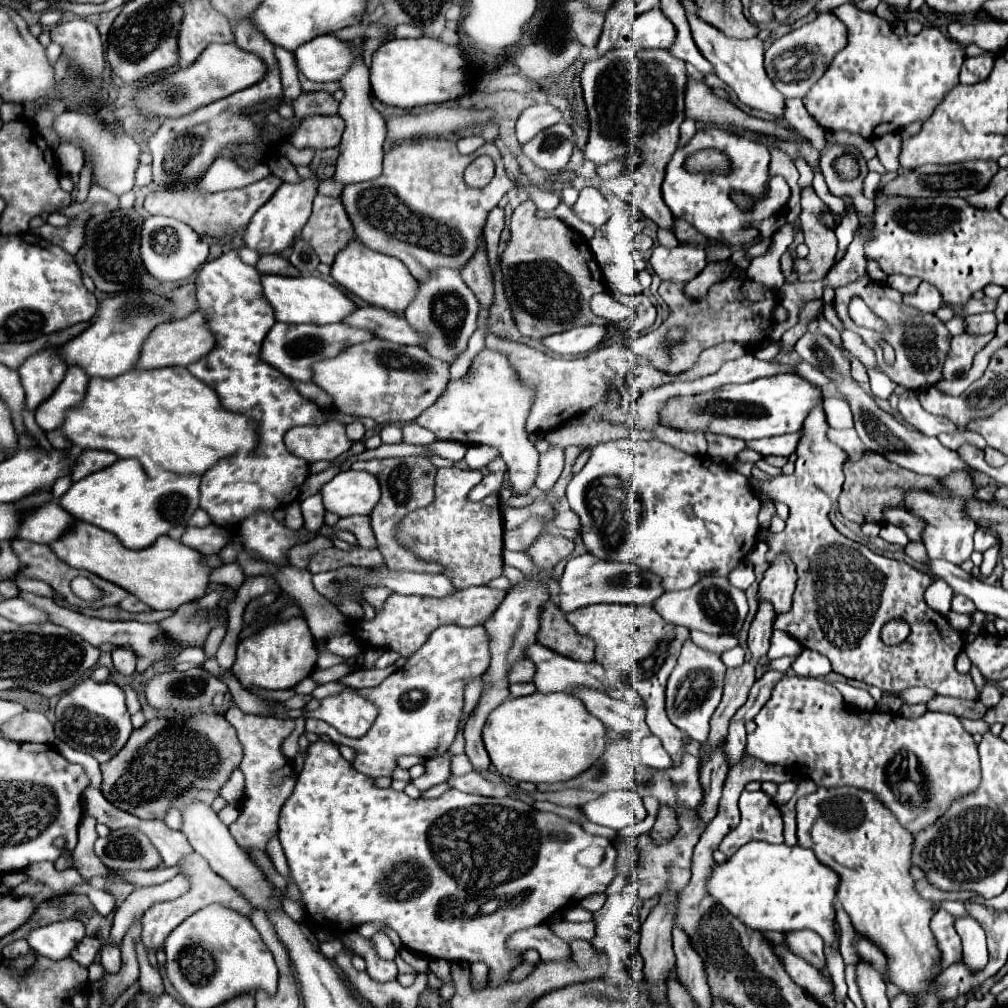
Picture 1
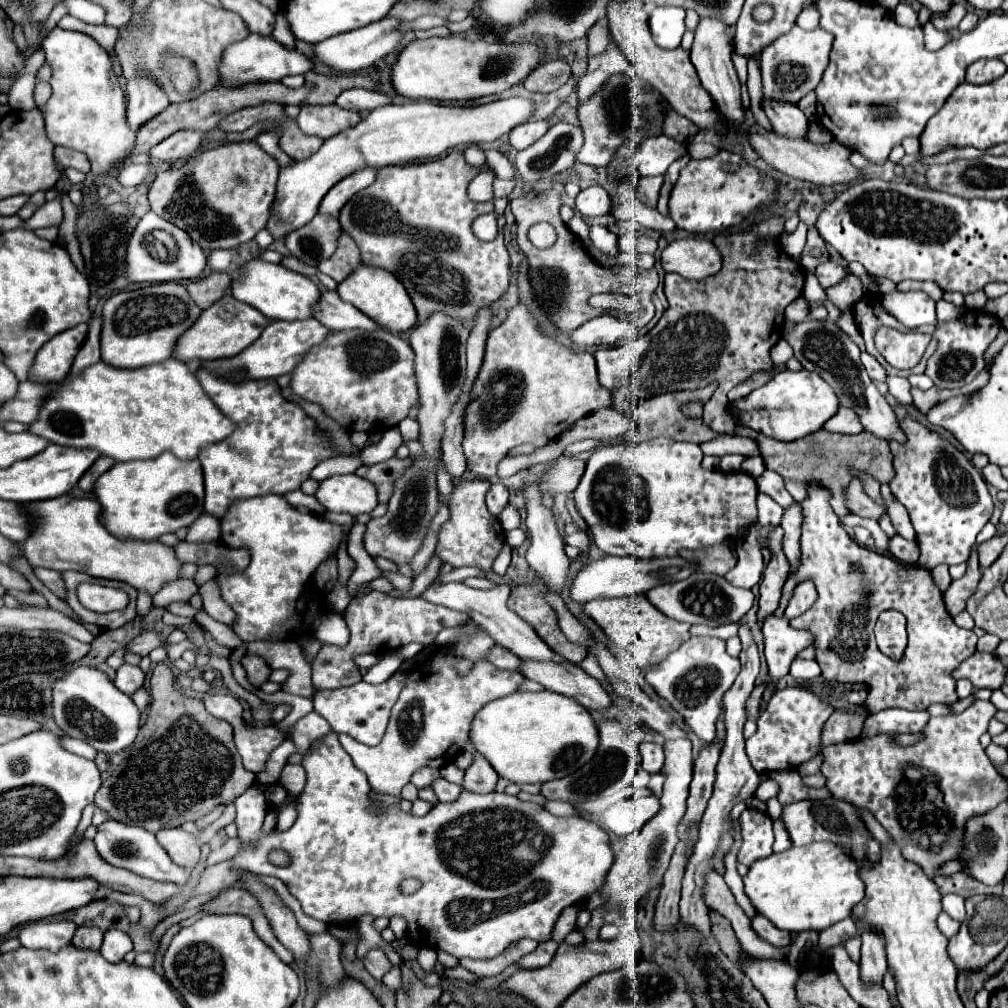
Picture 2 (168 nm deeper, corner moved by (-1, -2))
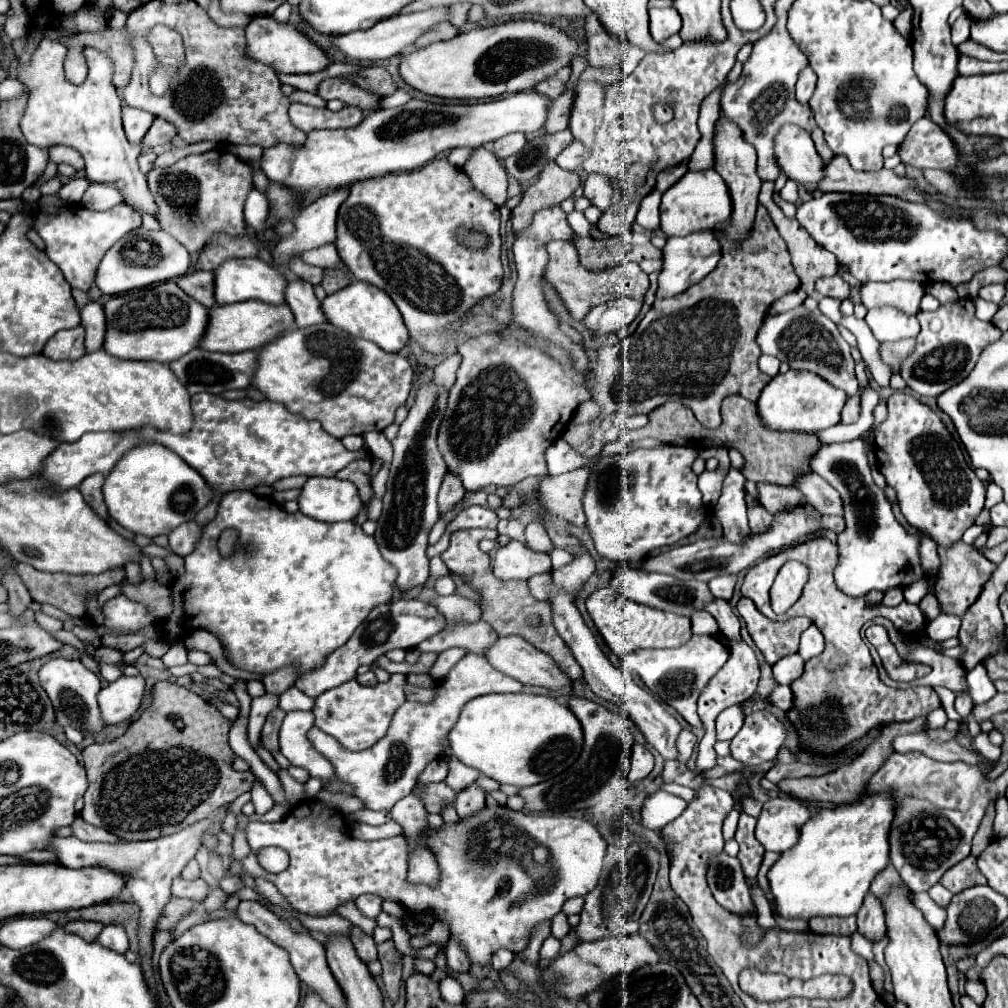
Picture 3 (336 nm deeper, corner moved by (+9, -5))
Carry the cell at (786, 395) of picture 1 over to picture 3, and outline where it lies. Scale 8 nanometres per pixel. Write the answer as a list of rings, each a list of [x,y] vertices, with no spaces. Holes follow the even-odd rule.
[[[788,370],[786,374],[776,374],[766,384],[756,406],[766,426],[774,430],[798,430],[814,434],[818,430],[830,428],[840,422],[840,412],[846,400],[848,400],[846,392],[834,388],[828,380],[822,380],[822,376],[806,370]]]

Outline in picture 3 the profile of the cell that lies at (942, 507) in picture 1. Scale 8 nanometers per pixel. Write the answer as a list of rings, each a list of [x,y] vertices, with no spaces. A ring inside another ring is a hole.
[[[896,390],[888,398],[888,420],[876,430],[876,460],[886,482],[896,488],[908,524],[928,532],[940,546],[958,542],[984,508],[986,488],[968,464],[960,442],[930,406],[906,392]]]

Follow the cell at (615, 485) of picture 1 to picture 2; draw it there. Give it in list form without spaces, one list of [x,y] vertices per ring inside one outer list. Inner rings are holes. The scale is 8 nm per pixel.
[[[650,439],[638,445],[604,445],[594,449],[586,463],[586,471],[574,489],[576,509],[586,521],[594,543],[606,555],[634,555],[640,559],[674,557],[680,549],[706,549],[720,545],[728,537],[736,537],[744,527],[758,521],[756,495],[758,487],[754,477],[744,471],[708,471],[702,463],[702,451],[694,443],[678,443],[672,439]]]

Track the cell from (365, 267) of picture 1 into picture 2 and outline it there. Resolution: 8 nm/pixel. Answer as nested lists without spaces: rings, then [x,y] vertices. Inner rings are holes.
[[[360,263],[340,285],[338,285],[340,299],[352,303],[356,309],[364,311],[368,317],[376,319],[384,329],[392,333],[402,333],[406,329],[412,329],[416,325],[416,309],[412,305],[412,299],[408,297],[406,289],[388,273],[386,269],[376,269],[374,265]]]

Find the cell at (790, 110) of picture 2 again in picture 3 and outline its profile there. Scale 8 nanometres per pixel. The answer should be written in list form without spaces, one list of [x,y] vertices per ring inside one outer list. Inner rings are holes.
[[[794,124],[782,126],[776,136],[776,156],[788,178],[796,180],[808,194],[818,192],[824,180],[824,162],[808,132]]]

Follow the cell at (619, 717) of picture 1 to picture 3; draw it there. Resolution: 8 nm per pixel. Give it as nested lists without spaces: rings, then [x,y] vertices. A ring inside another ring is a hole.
[[[500,636],[492,646],[490,652],[486,652],[484,656],[496,670],[504,672],[506,676],[512,676],[516,680],[520,680],[522,684],[530,684],[530,686],[542,686],[548,690],[560,690],[564,686],[570,684],[570,678],[554,664],[554,660],[550,660],[550,656],[546,656],[544,652],[538,652],[530,642],[526,642],[522,636]]]

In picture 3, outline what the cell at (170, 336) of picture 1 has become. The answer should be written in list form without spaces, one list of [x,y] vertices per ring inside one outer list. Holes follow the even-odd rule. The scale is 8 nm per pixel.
[[[248,300],[238,304],[226,304],[226,306],[212,306],[210,308],[210,322],[208,330],[200,342],[198,348],[210,350],[210,352],[246,352],[246,350],[258,350],[270,340],[278,338],[282,332],[290,330],[294,326],[294,314],[290,312],[288,304],[262,304],[262,300]]]

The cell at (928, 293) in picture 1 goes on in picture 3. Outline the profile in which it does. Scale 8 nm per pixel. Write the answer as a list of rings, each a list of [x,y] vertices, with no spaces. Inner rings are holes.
[[[890,306],[868,310],[866,324],[870,326],[878,342],[896,342],[902,338],[916,338],[920,332],[920,324],[916,316],[908,316]]]

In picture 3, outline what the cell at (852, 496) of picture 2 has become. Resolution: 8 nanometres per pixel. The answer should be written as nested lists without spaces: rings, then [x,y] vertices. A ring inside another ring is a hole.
[[[800,472],[796,476],[796,488],[804,494],[804,500],[808,504],[814,504],[814,508],[822,514],[832,514],[832,516],[842,516],[842,500],[840,494],[826,484],[818,474],[814,472]]]

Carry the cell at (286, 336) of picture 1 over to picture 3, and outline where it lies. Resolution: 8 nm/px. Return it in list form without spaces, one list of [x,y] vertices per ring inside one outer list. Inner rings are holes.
[[[200,348],[188,352],[186,356],[170,362],[170,370],[178,376],[178,380],[186,386],[190,394],[198,392],[210,392],[210,394],[222,394],[224,390],[234,390],[234,388],[248,388],[250,386],[250,376],[256,368],[256,358],[258,352],[240,352],[240,354],[222,354],[222,352],[202,352]]]

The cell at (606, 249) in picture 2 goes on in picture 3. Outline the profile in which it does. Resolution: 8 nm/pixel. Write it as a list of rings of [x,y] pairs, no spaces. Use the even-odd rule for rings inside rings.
[[[574,210],[574,212],[568,214],[568,224],[570,224],[570,228],[576,234],[588,234],[588,230],[590,230],[590,222],[586,220],[584,212],[578,212],[578,210]]]

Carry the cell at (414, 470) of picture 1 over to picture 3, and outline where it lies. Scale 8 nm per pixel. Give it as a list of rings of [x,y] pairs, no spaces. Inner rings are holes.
[[[362,458],[362,460],[350,462],[350,464],[348,464],[346,468],[342,468],[336,476],[338,476],[340,480],[350,480],[350,482],[354,482],[356,488],[358,488],[360,498],[362,498],[364,502],[368,502],[368,500],[372,498],[372,488],[370,488],[370,478],[368,478],[370,468],[372,468],[370,460]]]

